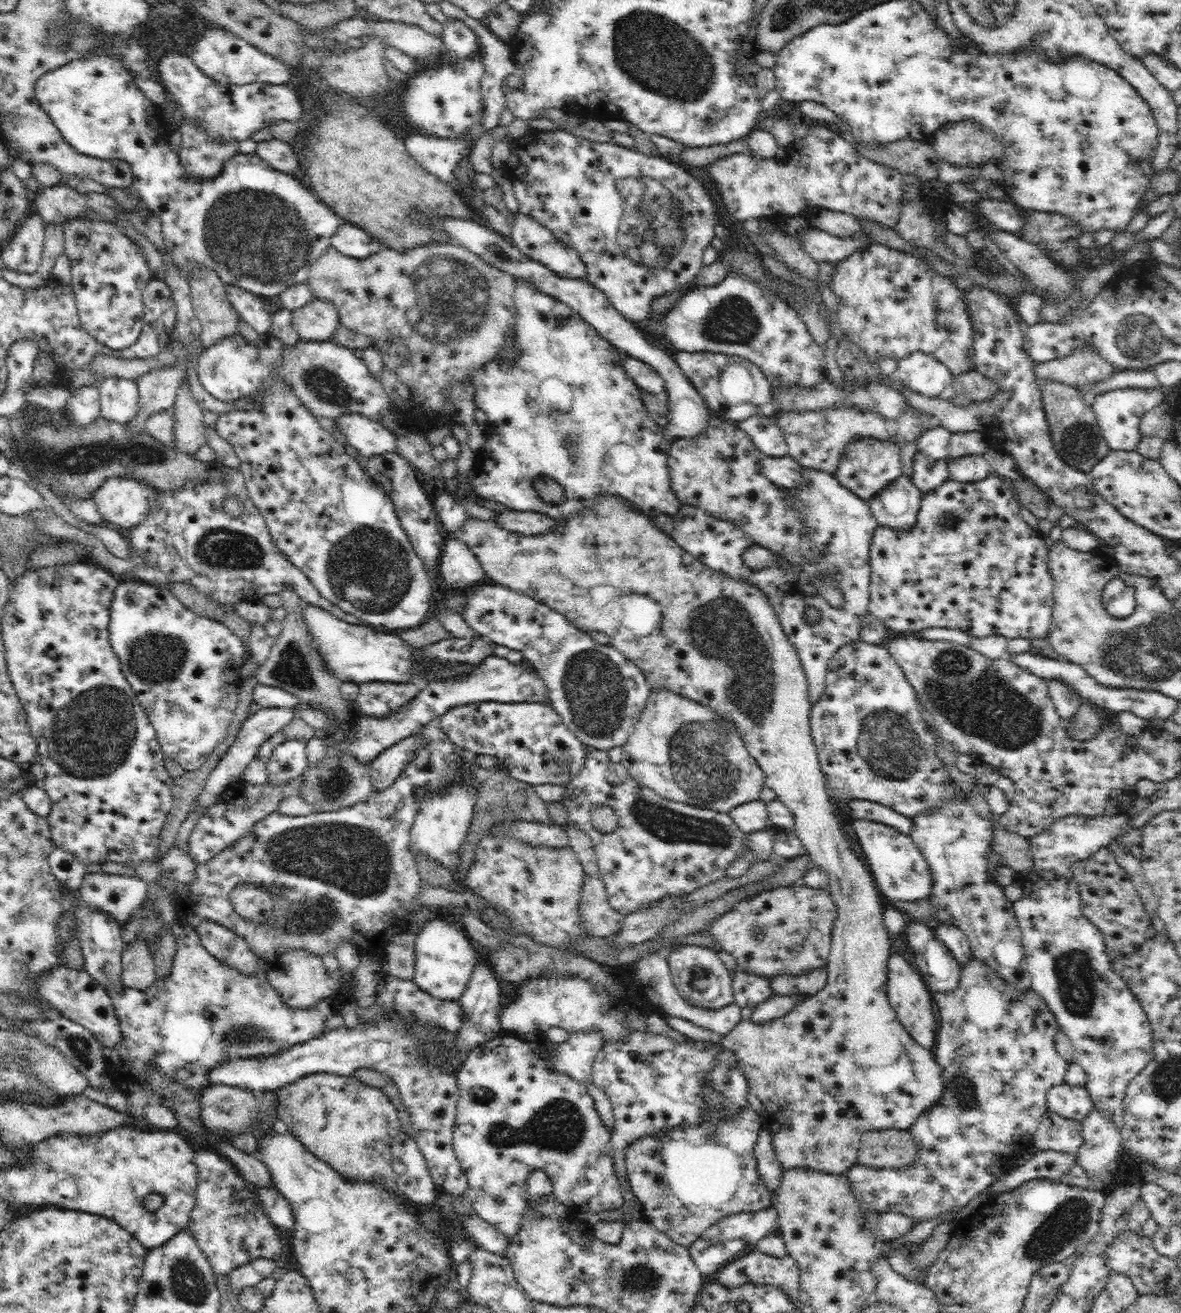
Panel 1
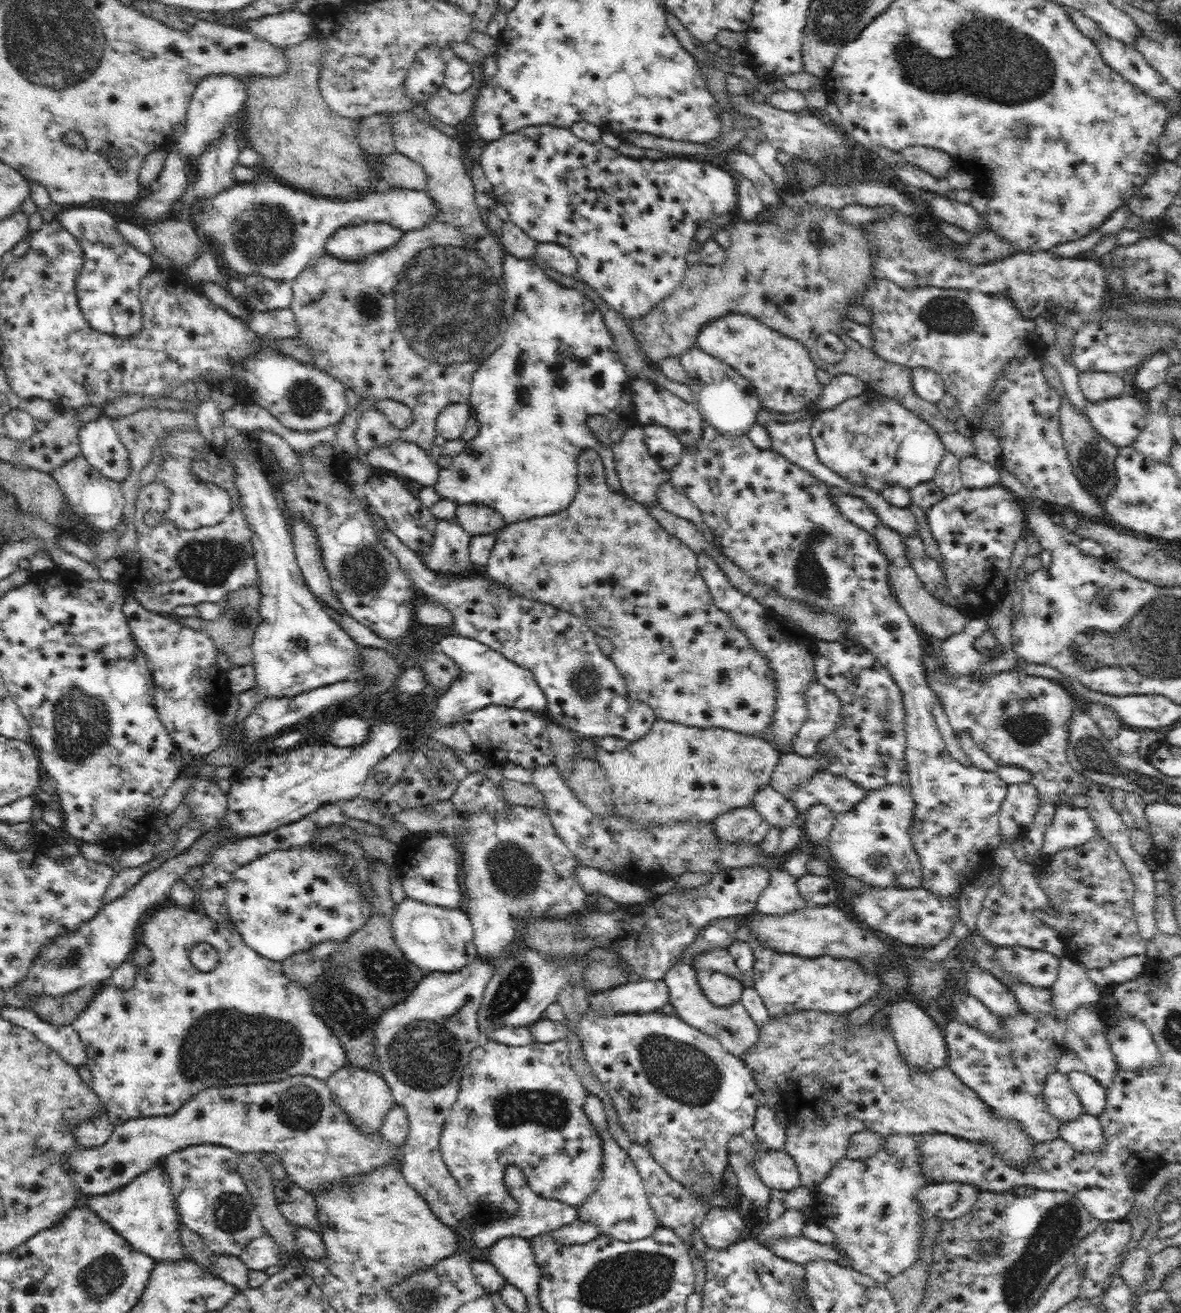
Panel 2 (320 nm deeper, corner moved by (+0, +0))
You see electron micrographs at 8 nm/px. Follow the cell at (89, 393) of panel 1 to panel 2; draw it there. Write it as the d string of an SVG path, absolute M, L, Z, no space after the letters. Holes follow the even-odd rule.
M103 413L100 414L97 419L82 424L78 434L79 454L103 475L121 483L130 474L128 449L119 439L116 429L112 426L110 417Z

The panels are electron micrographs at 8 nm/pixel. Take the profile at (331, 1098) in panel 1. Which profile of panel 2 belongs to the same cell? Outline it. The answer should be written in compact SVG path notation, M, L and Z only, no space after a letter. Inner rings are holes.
M344 1066L336 1070L334 1074L331 1074L330 1078L326 1078L326 1085L328 1085L334 1100L338 1101L338 1105L342 1105L342 1109L346 1111L346 1115L350 1117L350 1121L358 1129L364 1131L366 1135L380 1133L379 1130L385 1120L385 1116L395 1105L390 1087L381 1073Z

